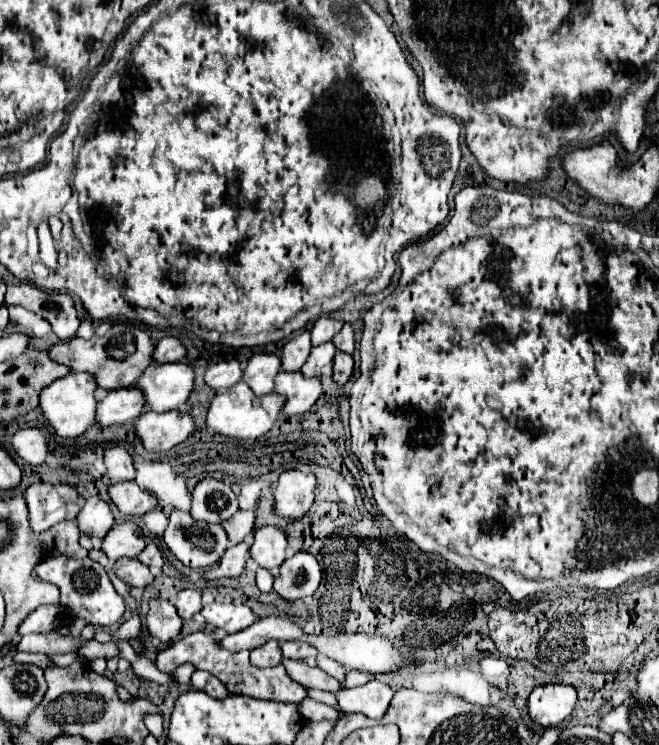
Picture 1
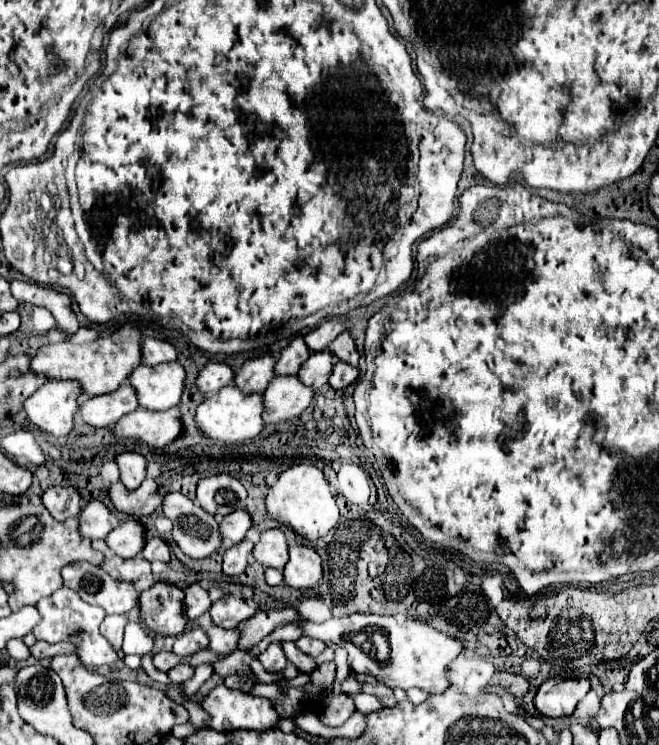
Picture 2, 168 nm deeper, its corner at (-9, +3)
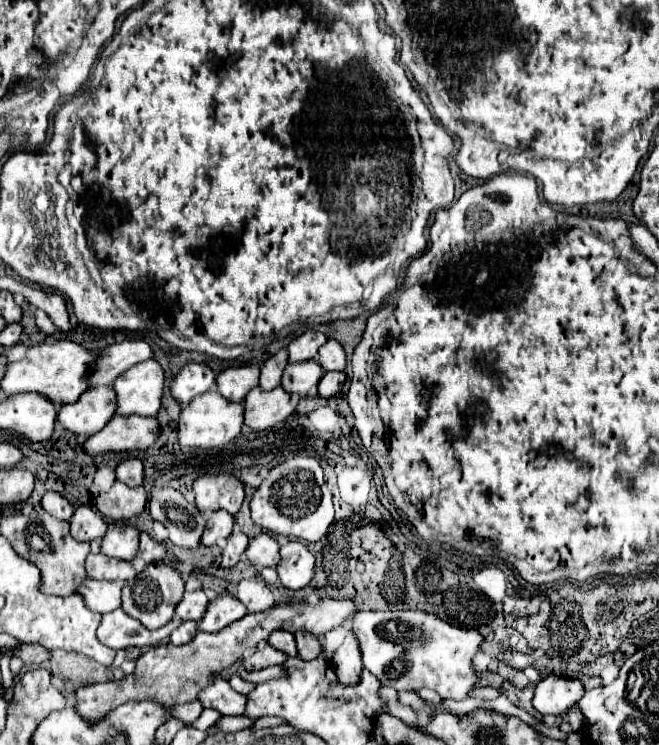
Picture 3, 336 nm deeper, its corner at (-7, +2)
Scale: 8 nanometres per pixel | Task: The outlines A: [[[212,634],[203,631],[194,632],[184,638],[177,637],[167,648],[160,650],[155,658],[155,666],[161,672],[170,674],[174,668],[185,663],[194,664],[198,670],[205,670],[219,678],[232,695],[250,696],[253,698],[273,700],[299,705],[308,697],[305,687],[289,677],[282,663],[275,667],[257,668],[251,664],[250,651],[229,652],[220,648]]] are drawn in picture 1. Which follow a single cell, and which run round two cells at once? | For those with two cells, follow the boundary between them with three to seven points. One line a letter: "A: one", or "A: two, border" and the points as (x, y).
A: one

